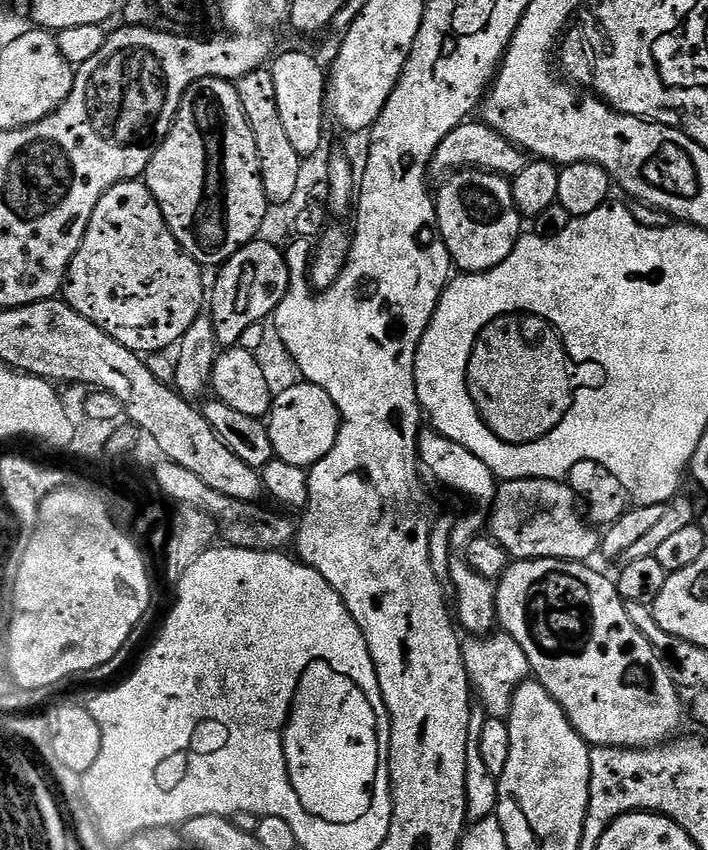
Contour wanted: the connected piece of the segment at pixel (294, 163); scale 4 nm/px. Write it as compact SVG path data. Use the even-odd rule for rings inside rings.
M267 67L246 74L241 80L235 81L238 98L242 102L242 110L246 110L246 118L250 122L250 130L254 130L254 142L258 146L260 159L260 177L264 193L269 205L283 205L290 202L298 188L298 172L301 156L286 135L282 126L282 118L278 118L278 106L274 98L274 78Z

